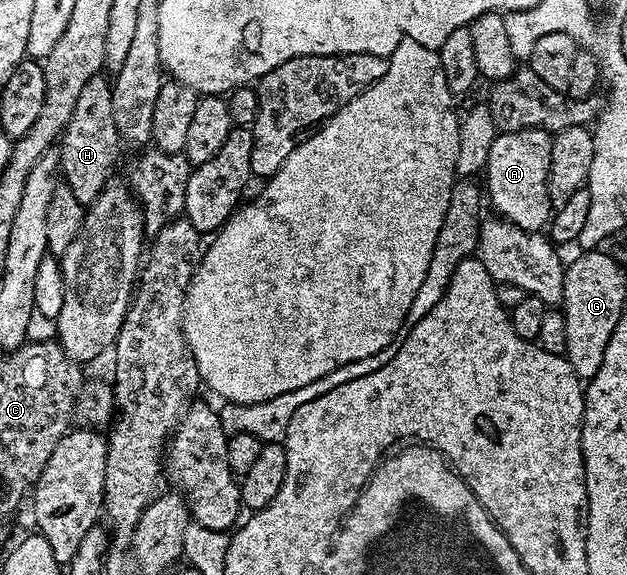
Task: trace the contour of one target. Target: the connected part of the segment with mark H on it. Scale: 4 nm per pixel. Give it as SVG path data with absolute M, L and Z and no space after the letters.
M88 90L81 94L81 98L77 98L77 107L74 108L73 115L65 126L61 143L57 148L65 186L73 190L77 202L85 206L90 206L112 179L111 171L119 160L119 144L121 145L121 137L116 132L111 117L111 93L107 90L95 91Z

